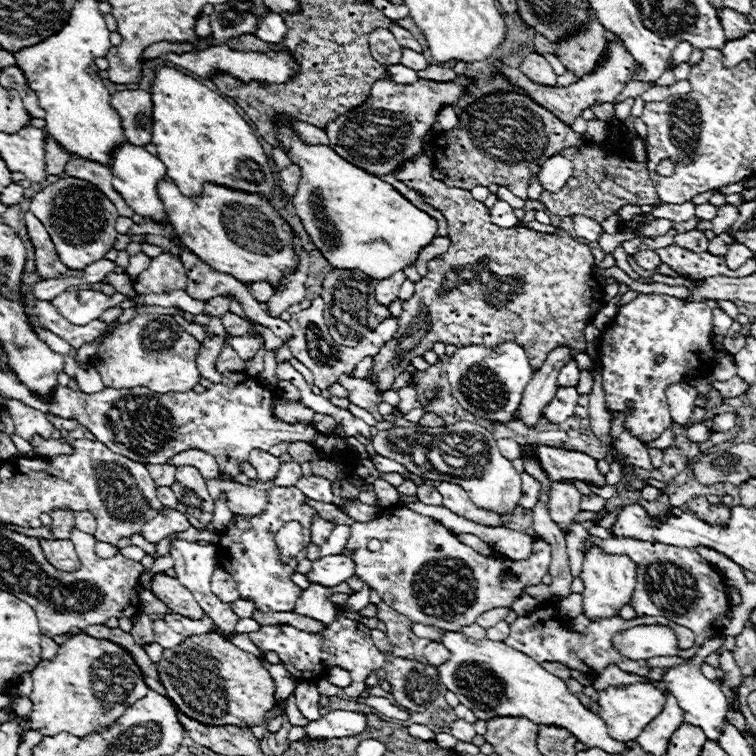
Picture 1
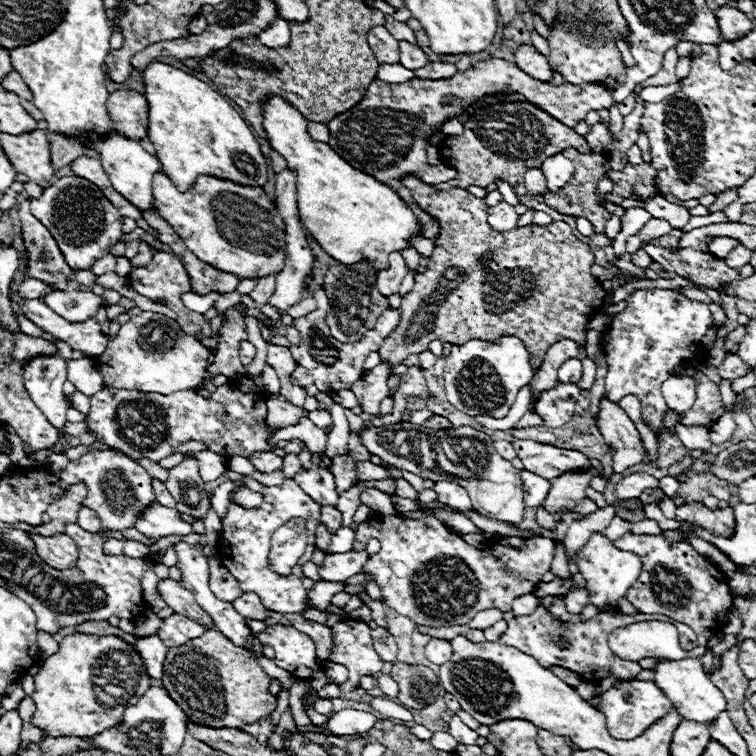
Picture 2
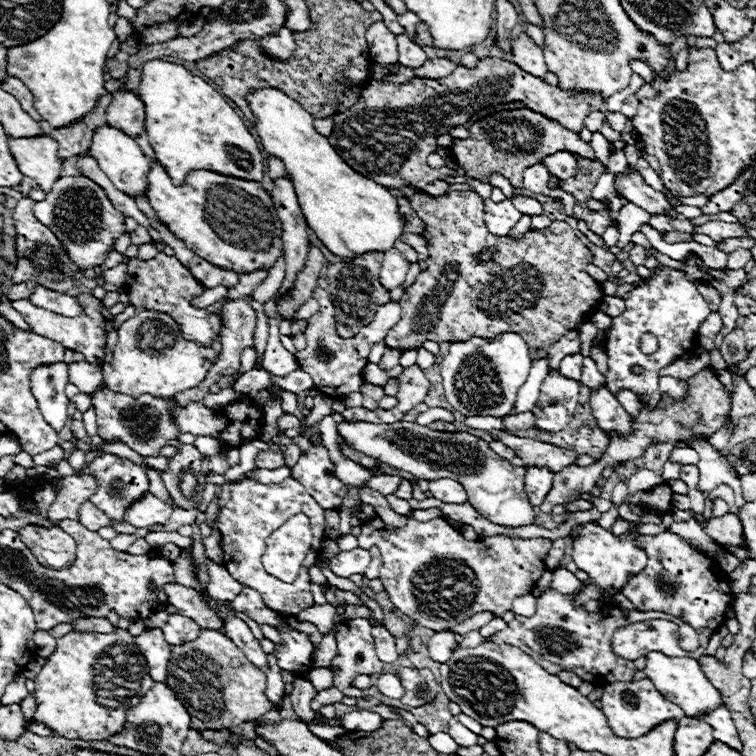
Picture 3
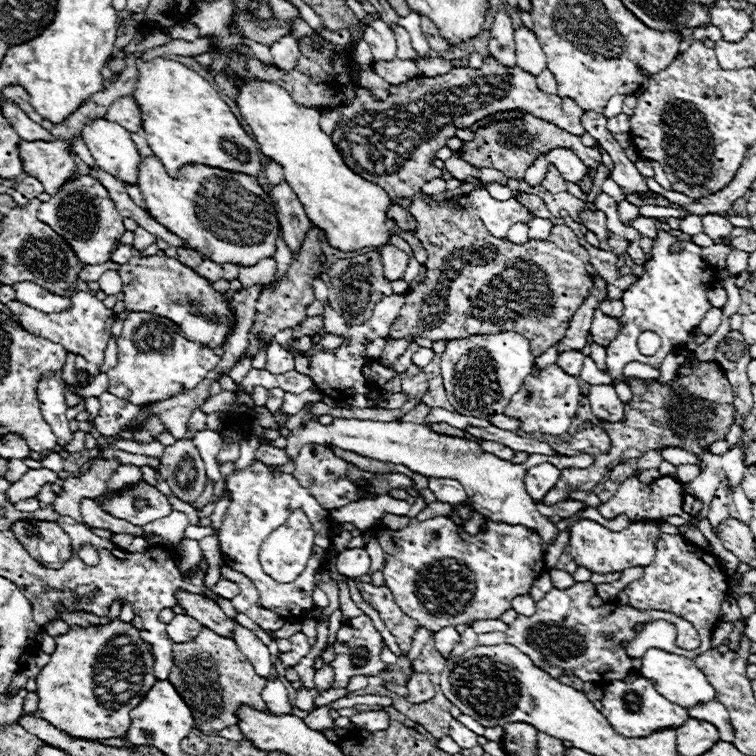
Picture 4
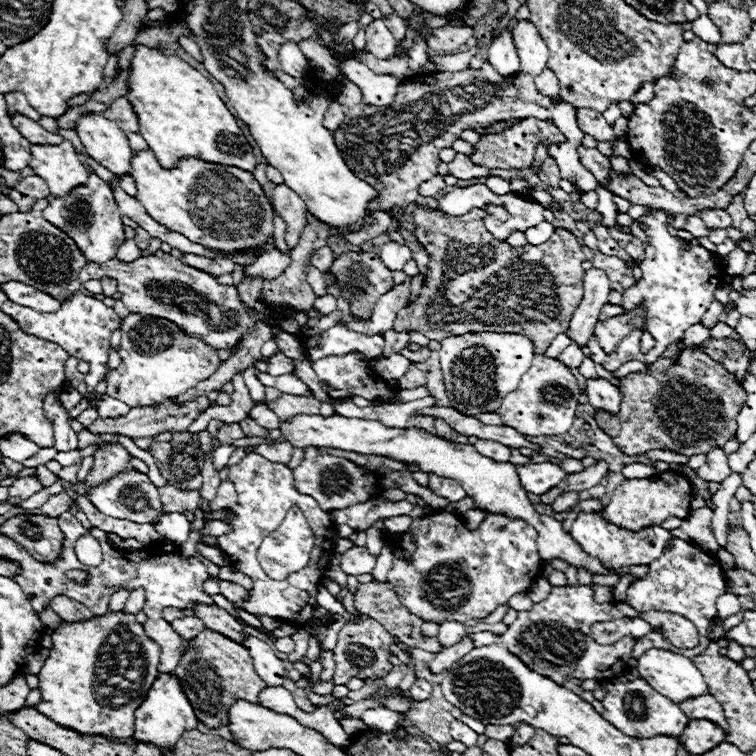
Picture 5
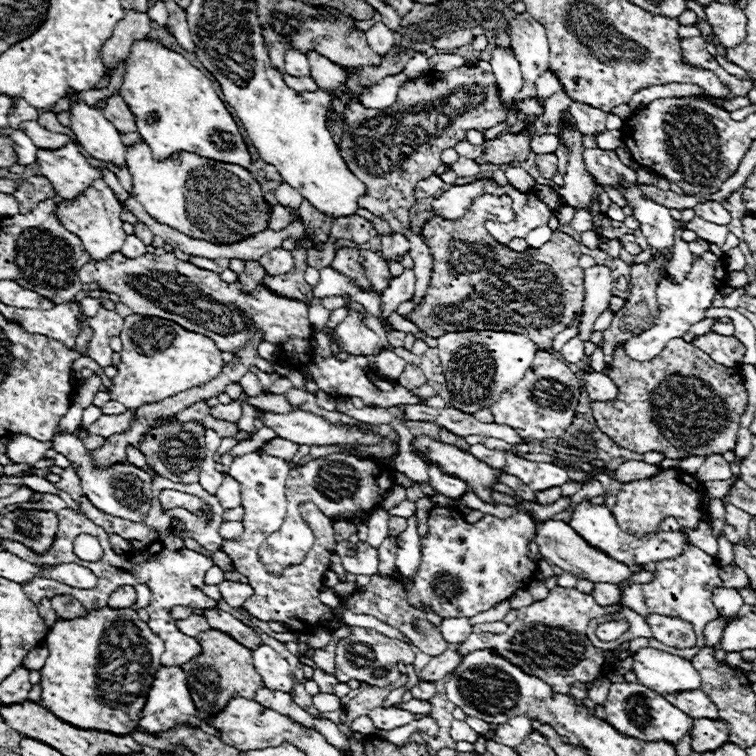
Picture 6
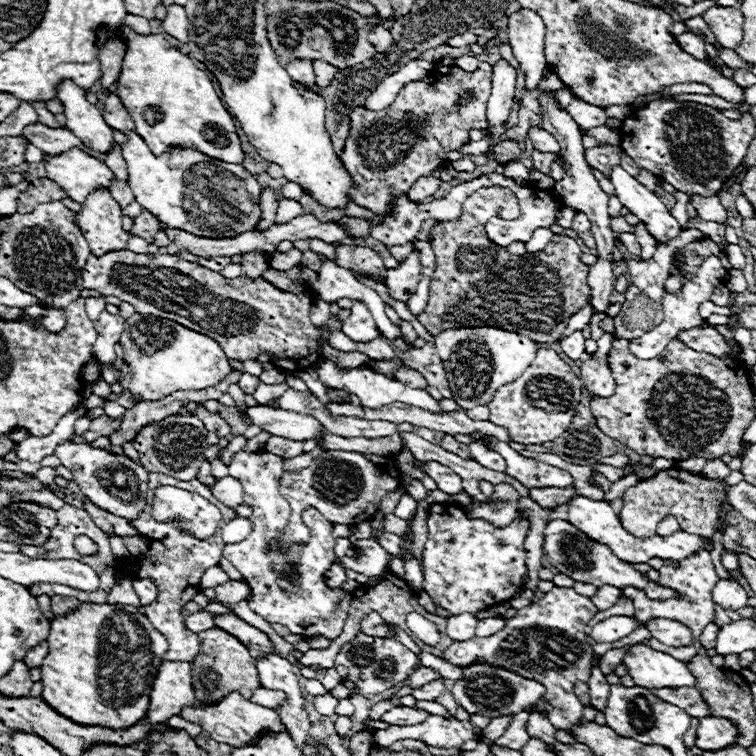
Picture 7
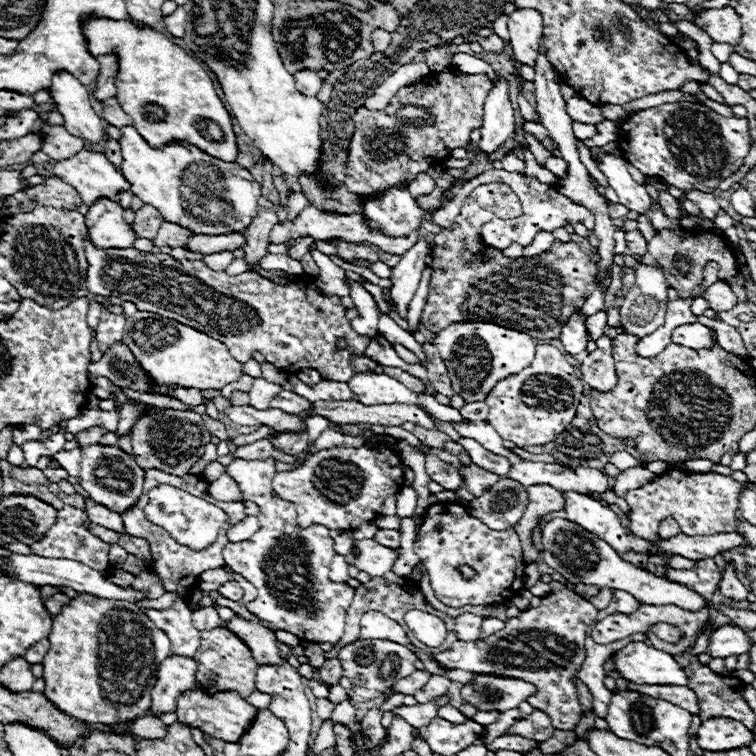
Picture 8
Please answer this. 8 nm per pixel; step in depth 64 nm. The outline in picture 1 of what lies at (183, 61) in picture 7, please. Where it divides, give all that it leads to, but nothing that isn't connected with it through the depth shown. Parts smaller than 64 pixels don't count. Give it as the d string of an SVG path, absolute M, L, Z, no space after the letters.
M156 68L150 92L154 102L152 144L166 164L168 178L184 196L202 196L204 184L210 182L274 198L278 174L270 168L270 158L254 130L230 102L174 68Z

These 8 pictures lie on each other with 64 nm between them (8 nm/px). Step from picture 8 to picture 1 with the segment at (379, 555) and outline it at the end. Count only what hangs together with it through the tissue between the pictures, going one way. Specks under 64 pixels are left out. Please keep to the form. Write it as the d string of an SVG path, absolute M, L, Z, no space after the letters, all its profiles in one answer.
M334 554L334 556L324 556L320 560L314 560L312 570L306 574L306 578L312 584L322 584L332 588L352 578L352 572L354 572L354 562L348 556Z

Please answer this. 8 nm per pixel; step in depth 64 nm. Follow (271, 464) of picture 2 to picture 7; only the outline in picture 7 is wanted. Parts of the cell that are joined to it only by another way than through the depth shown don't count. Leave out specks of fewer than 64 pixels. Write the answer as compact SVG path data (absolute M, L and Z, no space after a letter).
M272 436L264 450L270 452L270 454L276 454L280 458L294 458L294 456L300 456L302 454L302 446L304 442L296 442L296 440L288 440L288 438L280 438L280 436Z

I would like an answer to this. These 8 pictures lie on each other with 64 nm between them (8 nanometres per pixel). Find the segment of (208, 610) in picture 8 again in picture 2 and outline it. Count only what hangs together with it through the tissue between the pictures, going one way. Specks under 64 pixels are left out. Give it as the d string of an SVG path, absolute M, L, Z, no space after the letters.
M172 614L172 616L164 618L164 622L160 624L158 636L168 648L172 648L172 646L186 644L188 640L192 640L196 636L202 636L202 632L206 632L206 630L208 630L208 626L202 626L196 620L190 620L180 614Z

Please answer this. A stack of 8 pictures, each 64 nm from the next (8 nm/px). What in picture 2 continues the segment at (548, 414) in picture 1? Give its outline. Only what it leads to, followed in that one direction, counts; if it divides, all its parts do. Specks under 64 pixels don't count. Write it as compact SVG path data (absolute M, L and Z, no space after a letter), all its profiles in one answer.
M556 384L550 392L544 392L540 402L536 404L536 414L544 420L548 428L564 426L576 408L580 396L580 388L576 384Z

